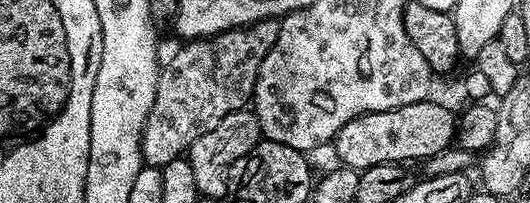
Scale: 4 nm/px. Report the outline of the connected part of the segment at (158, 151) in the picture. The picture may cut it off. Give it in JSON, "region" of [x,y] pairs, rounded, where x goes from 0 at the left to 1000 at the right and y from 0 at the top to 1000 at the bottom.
{"region":[[[447,143],[421,153],[417,172],[387,182],[347,222],[347,236],[319,300],[302,330],[302,374],[294,404],[294,473],[291,517],[272,601],[272,635],[264,655],[264,759],[287,744],[281,823],[308,833],[315,803],[342,778],[360,729],[372,685],[402,645],[436,547],[455,542],[470,483],[472,453],[483,419],[483,365],[498,266],[506,256],[508,197],[481,172],[475,143]]]}

